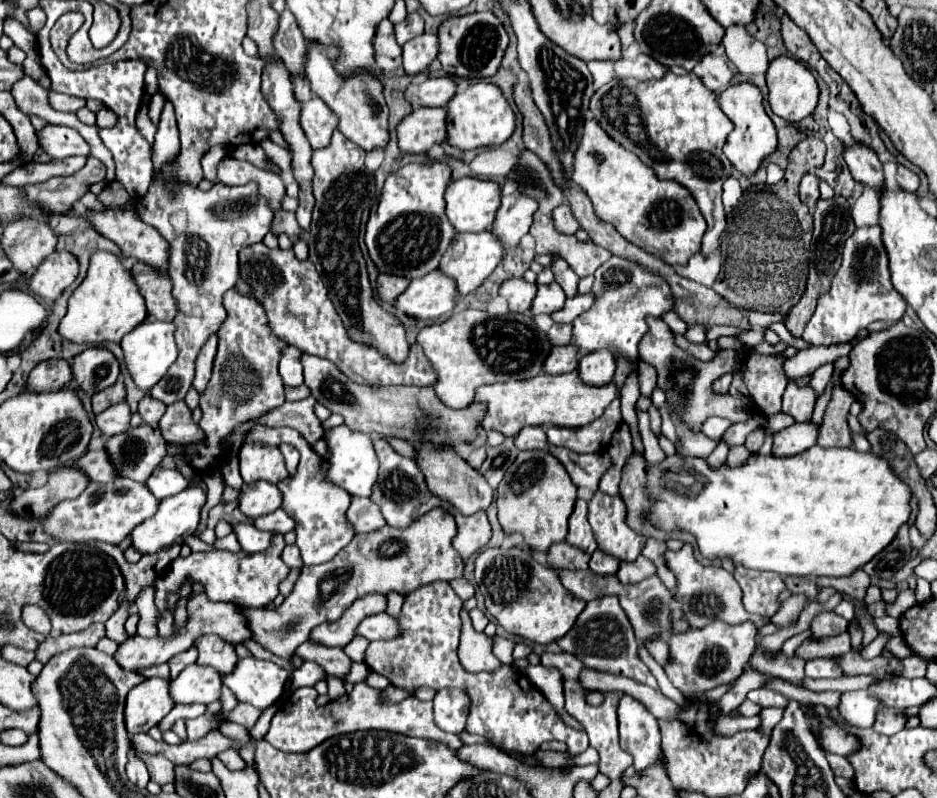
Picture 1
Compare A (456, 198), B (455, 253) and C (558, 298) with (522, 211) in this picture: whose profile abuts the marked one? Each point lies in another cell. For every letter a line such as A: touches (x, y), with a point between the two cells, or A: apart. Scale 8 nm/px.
A: touches (495, 213)
B: touches (499, 239)
C: apart

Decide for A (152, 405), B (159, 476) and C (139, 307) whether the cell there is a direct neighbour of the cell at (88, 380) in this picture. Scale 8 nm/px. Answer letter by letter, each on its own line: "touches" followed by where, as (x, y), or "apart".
A: apart
B: apart
C: touches (96, 344)

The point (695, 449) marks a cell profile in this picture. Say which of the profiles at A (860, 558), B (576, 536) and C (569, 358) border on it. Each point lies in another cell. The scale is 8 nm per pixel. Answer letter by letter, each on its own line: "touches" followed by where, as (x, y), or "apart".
A: touches (691, 456)
B: apart
C: apart

